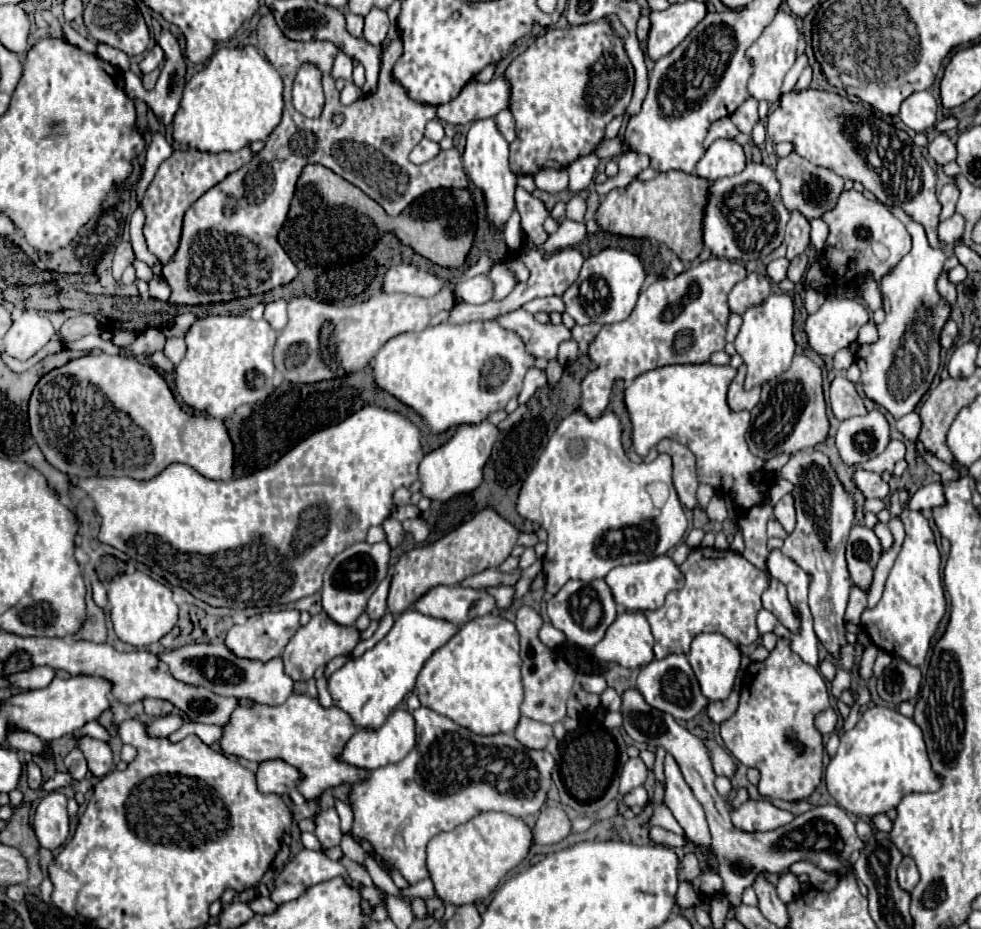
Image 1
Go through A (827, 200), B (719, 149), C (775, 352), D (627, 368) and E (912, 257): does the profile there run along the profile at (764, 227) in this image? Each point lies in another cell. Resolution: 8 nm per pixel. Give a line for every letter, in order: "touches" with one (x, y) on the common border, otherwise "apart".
A: touches (779, 190)
B: touches (731, 175)
C: apart
D: touches (730, 259)
E: apart

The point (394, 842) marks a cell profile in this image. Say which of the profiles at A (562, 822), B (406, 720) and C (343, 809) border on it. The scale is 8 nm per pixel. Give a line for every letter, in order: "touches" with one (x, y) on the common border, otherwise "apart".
A: touches (540, 809)
B: touches (407, 754)
C: touches (352, 817)

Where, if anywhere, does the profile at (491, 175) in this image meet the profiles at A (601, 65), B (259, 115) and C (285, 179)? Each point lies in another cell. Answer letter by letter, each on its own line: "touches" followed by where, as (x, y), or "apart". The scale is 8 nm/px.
A: touches (508, 161)
B: apart
C: touches (464, 169)

